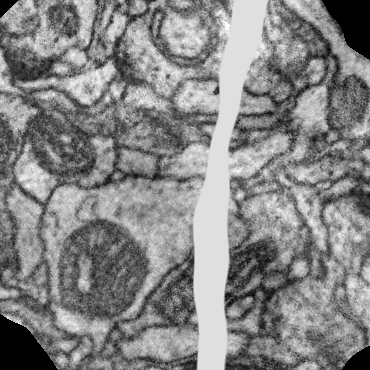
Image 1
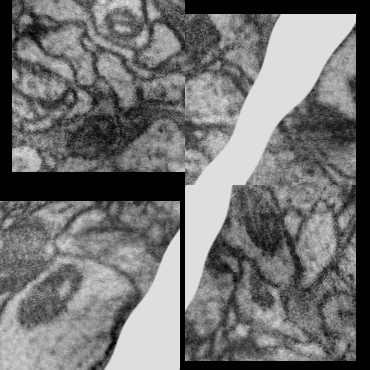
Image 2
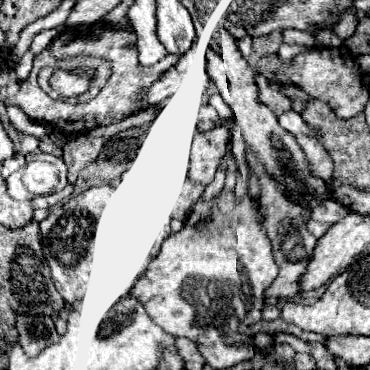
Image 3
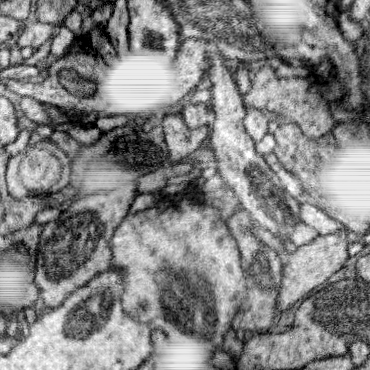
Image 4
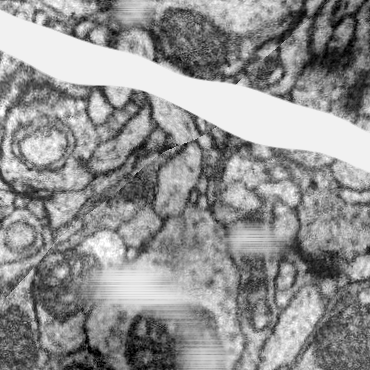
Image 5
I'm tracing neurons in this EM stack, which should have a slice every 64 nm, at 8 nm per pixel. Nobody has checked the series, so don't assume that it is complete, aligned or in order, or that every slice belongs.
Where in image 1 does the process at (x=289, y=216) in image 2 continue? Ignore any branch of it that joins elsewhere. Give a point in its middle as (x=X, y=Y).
(x=243, y=305)

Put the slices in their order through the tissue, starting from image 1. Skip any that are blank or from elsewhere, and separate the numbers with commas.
1, 5, 3, 4, 2

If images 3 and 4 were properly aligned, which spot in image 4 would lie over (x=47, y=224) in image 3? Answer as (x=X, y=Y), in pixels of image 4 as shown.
(x=44, y=229)

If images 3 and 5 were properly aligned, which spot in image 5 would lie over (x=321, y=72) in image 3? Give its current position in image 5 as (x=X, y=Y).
(x=306, y=90)

